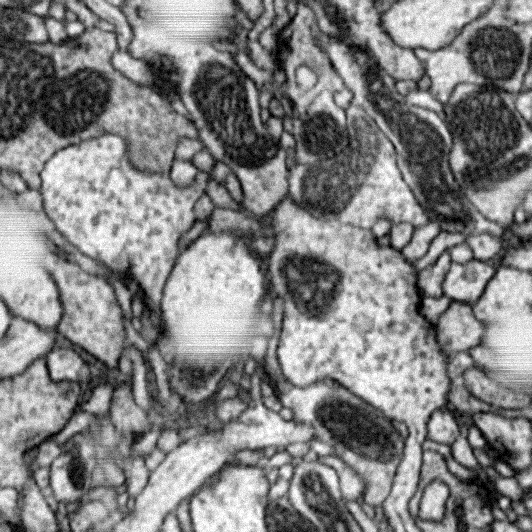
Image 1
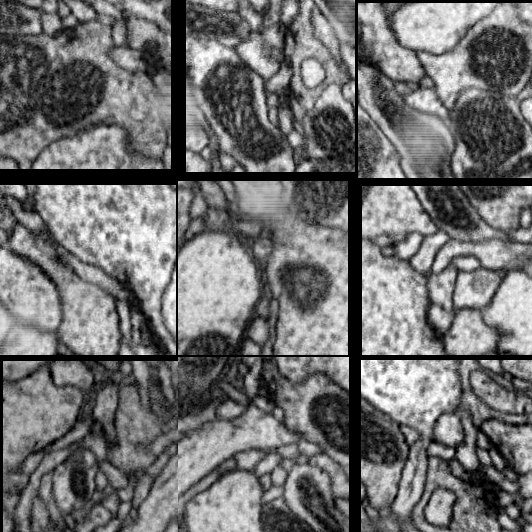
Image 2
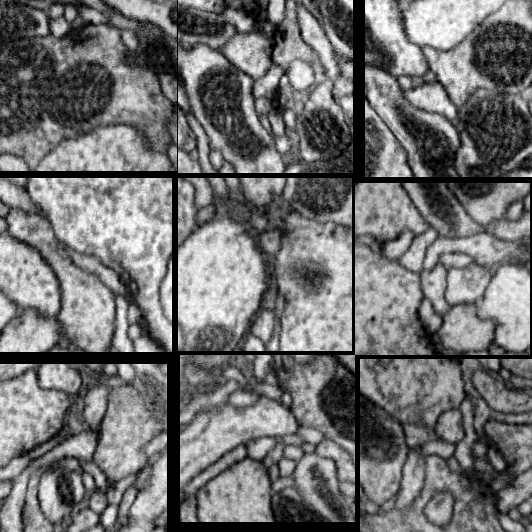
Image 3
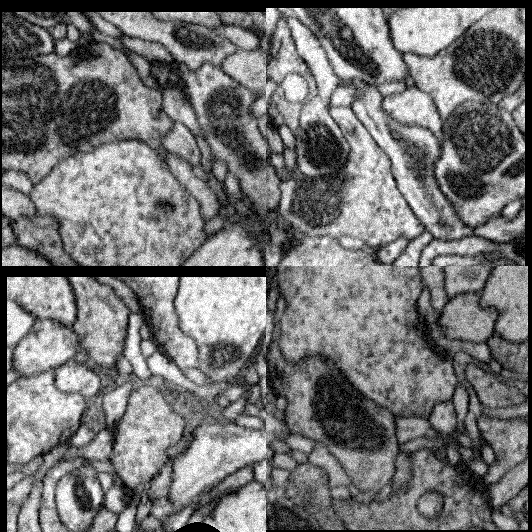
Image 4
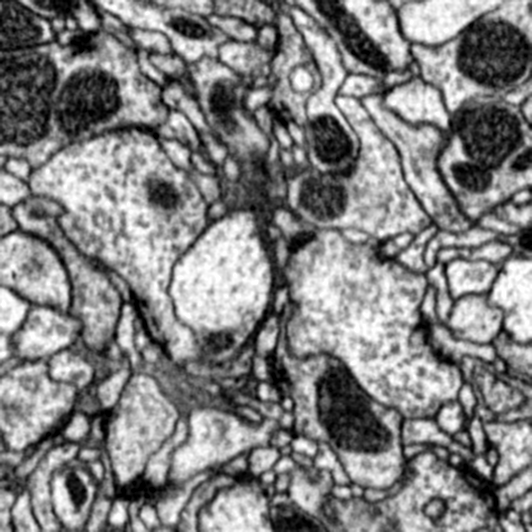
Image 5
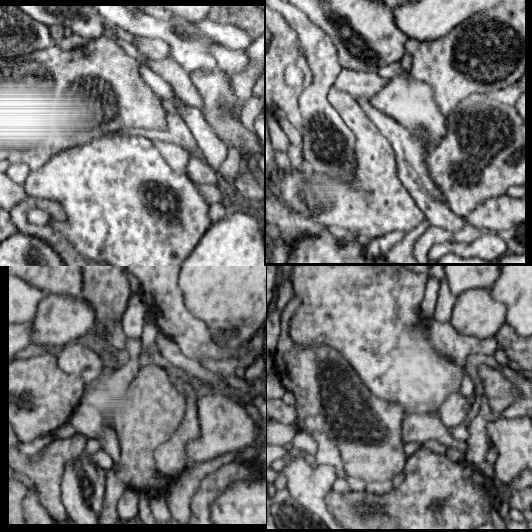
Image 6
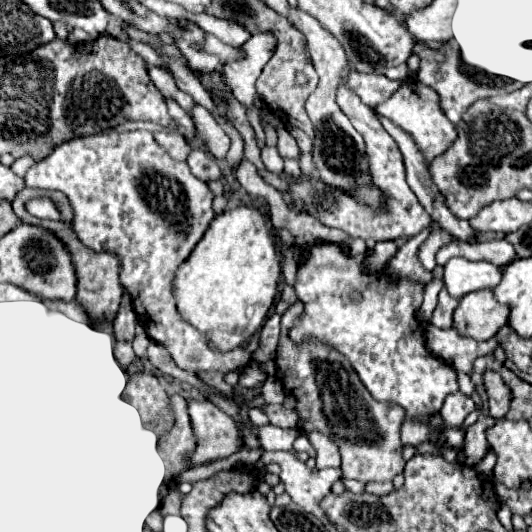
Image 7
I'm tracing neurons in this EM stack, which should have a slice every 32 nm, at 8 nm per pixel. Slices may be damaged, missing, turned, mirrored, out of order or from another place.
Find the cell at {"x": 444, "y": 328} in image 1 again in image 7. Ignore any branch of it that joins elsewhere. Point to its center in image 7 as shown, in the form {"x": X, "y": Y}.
{"x": 478, "y": 315}

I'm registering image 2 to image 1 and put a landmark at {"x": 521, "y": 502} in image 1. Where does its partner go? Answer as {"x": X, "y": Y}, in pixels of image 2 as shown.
{"x": 527, "y": 507}

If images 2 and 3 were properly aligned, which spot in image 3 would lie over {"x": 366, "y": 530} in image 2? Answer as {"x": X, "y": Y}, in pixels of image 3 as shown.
{"x": 365, "y": 529}

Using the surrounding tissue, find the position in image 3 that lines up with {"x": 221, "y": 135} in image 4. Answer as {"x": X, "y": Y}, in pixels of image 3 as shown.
{"x": 217, "y": 119}

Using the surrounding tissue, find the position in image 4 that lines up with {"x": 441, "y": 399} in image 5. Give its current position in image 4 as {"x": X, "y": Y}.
{"x": 437, "y": 396}

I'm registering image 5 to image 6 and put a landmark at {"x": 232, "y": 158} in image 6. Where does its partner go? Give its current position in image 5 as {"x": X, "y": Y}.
{"x": 234, "y": 152}

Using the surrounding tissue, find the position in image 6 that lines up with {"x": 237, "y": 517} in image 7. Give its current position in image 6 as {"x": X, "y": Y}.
{"x": 246, "y": 508}

